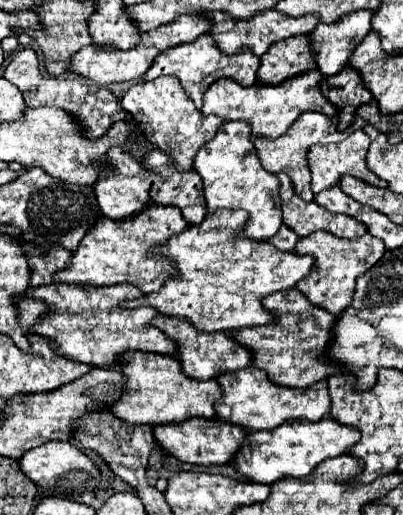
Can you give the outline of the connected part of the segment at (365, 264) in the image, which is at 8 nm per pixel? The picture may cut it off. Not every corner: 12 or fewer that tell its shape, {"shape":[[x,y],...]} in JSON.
{"shape":[[301,237],[295,253],[315,267],[297,289],[341,315],[355,281],[381,257],[381,239]]}

